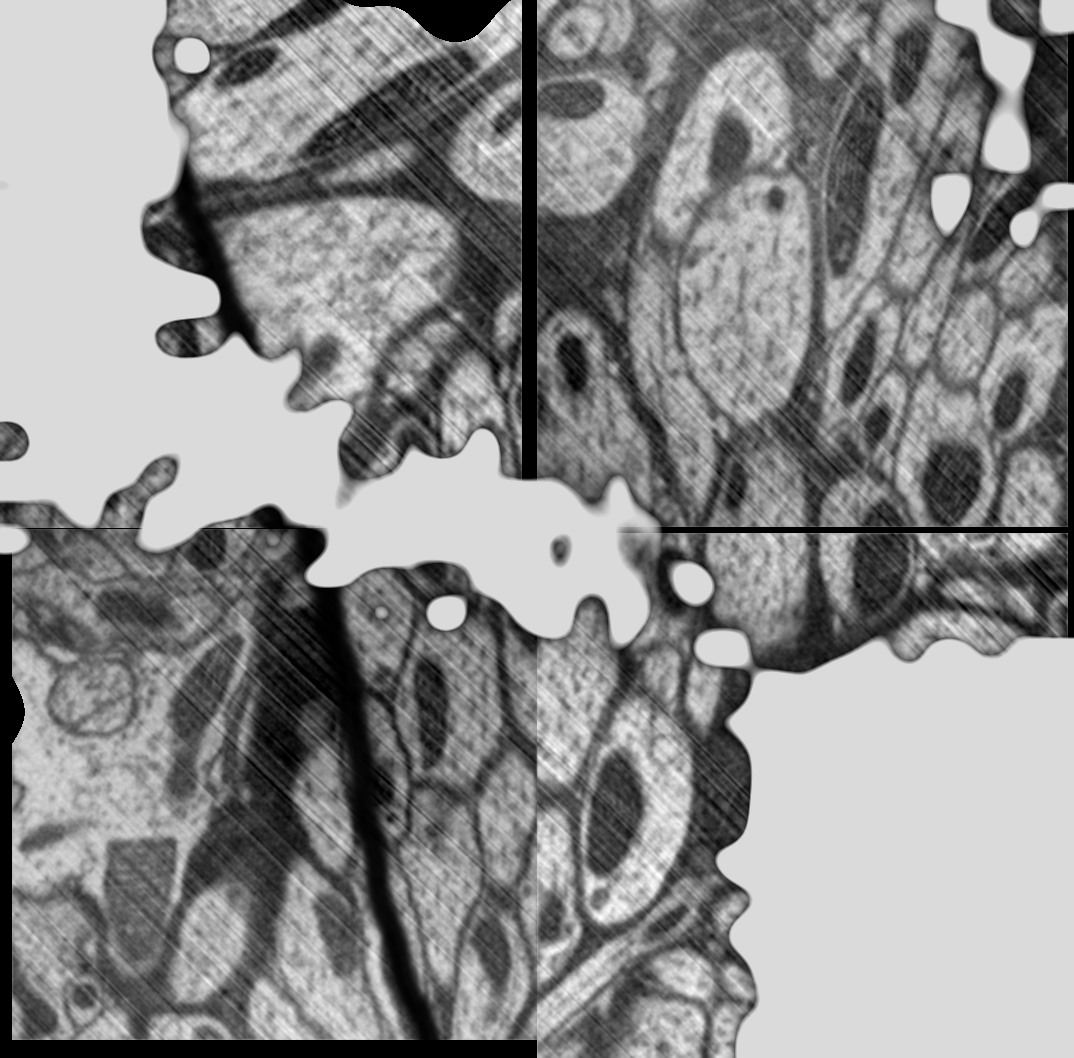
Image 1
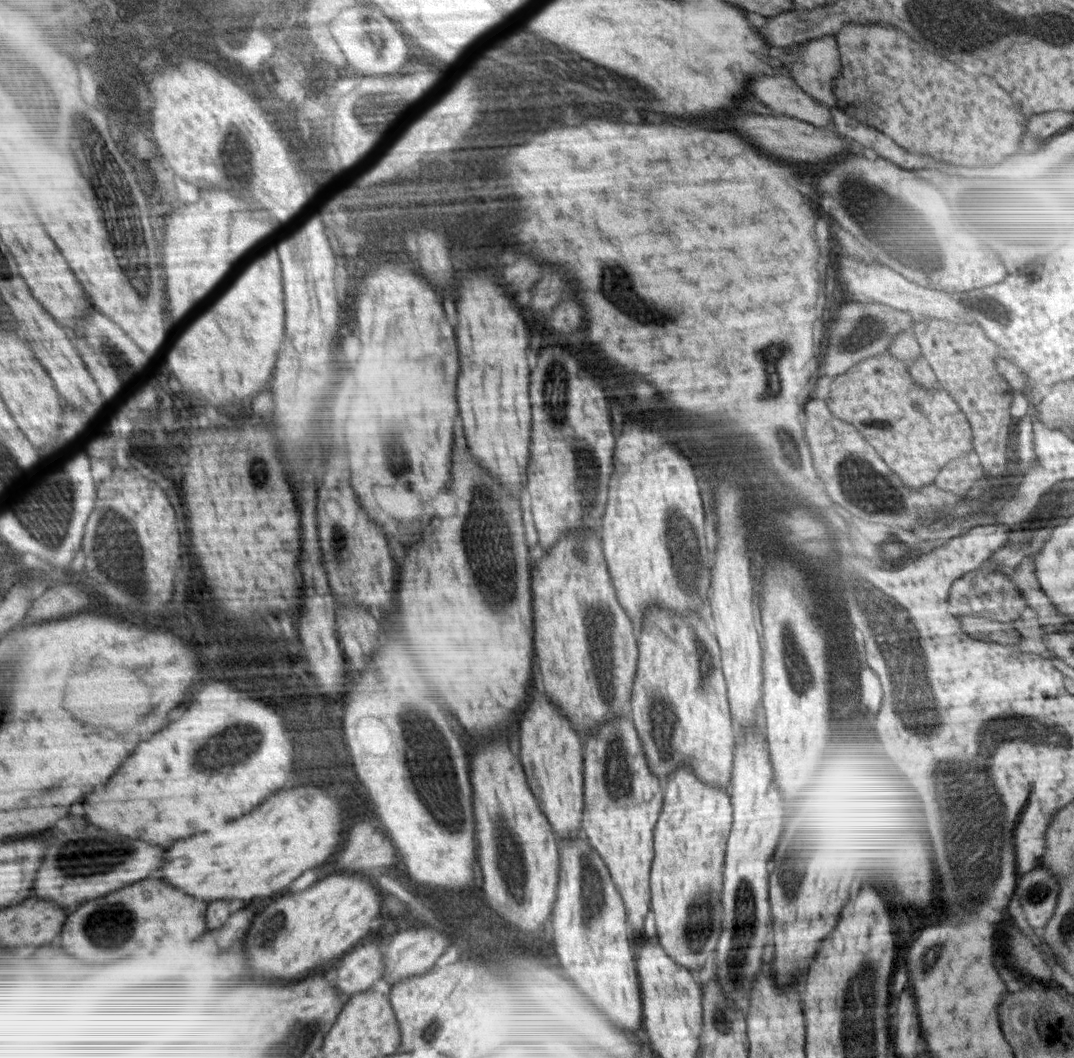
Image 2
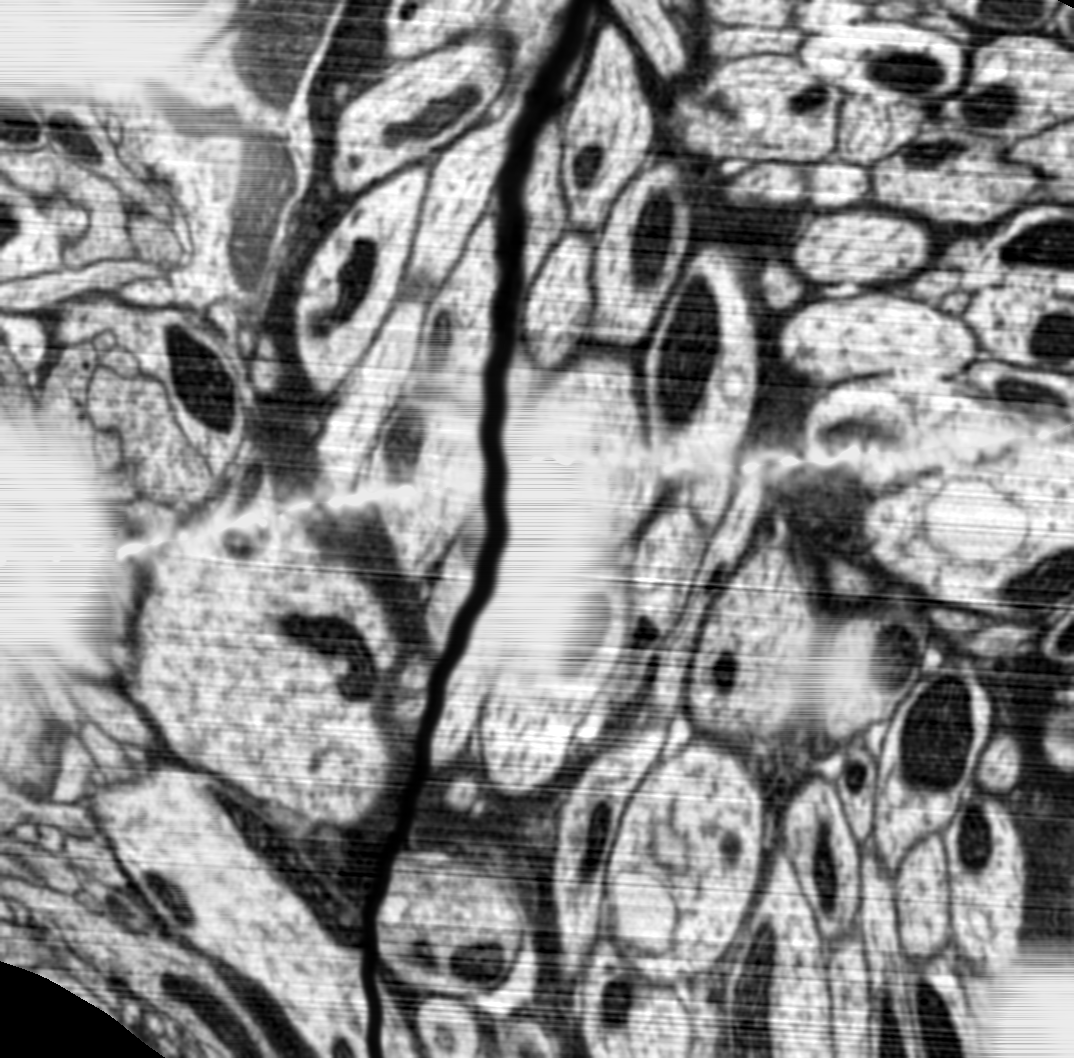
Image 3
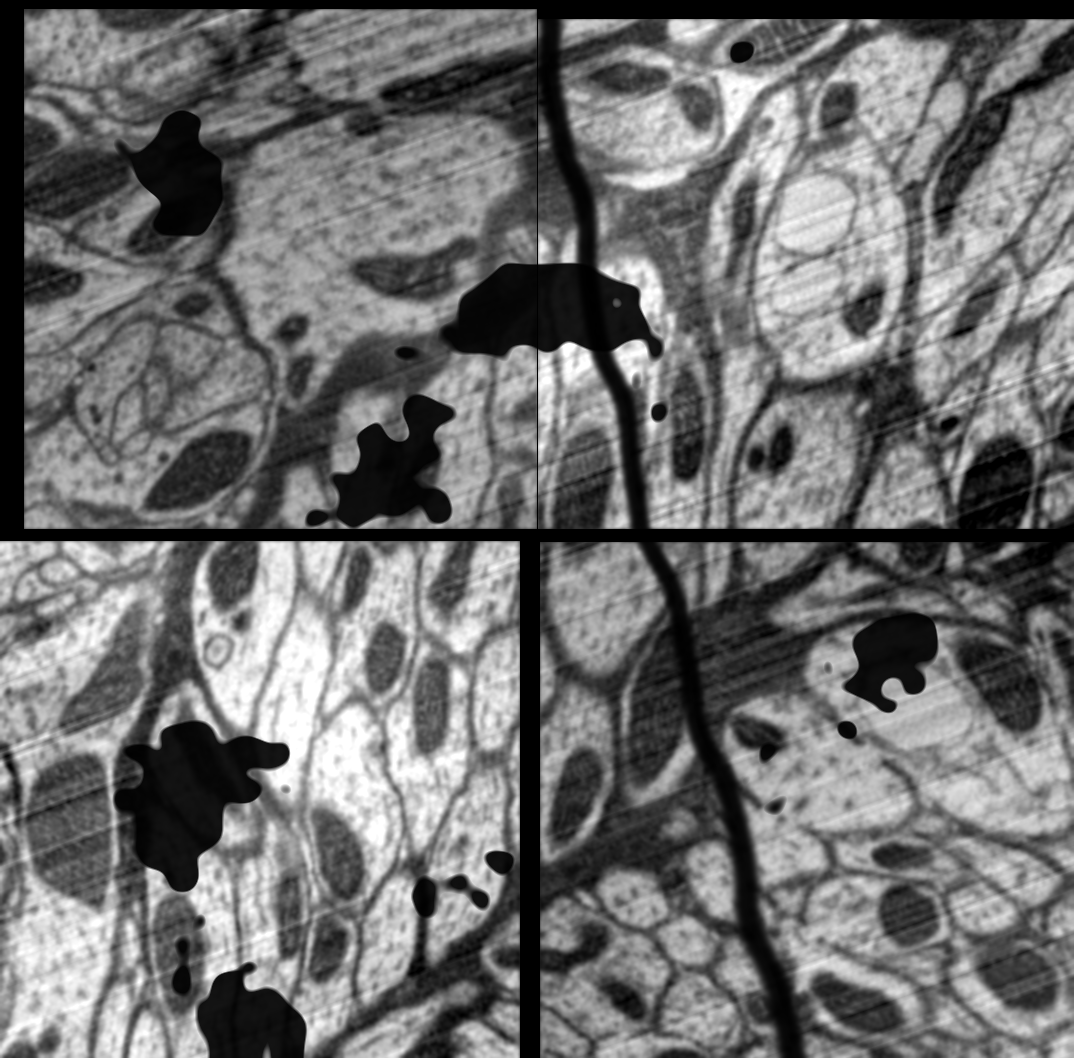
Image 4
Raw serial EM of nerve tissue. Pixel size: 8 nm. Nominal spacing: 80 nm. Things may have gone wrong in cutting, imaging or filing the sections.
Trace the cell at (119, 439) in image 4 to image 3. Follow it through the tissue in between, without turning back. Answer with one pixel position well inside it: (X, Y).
(167, 468)

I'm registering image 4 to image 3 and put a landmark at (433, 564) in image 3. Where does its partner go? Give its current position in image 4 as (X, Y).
(479, 398)

